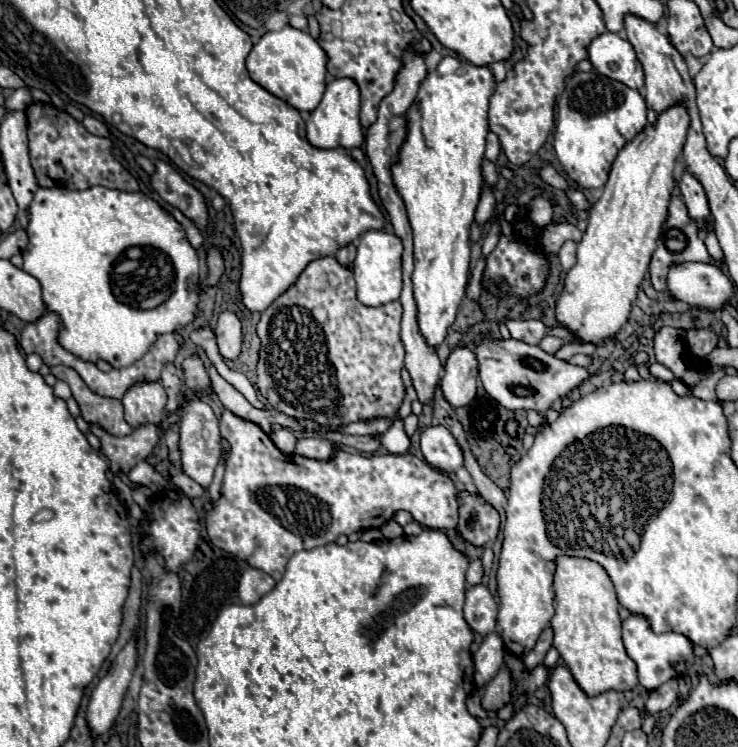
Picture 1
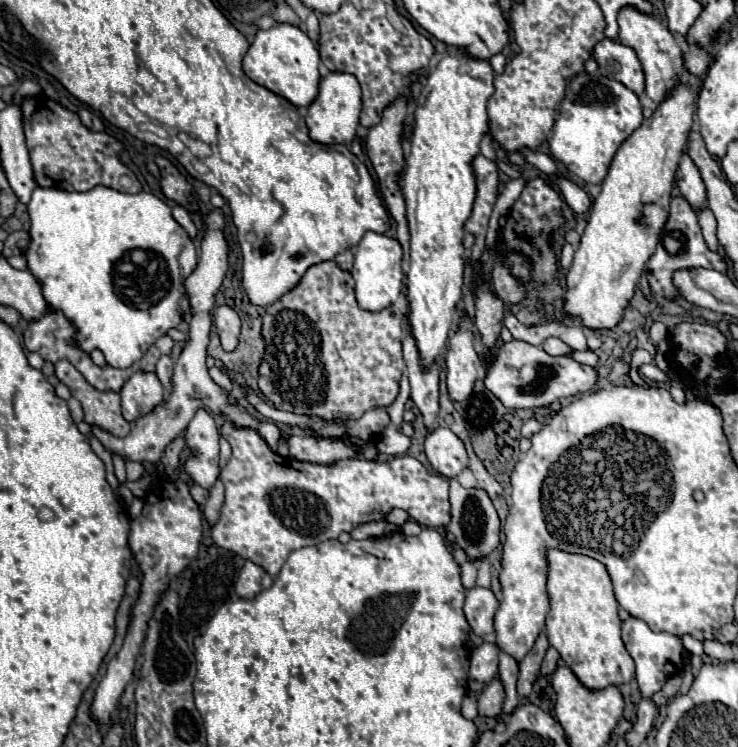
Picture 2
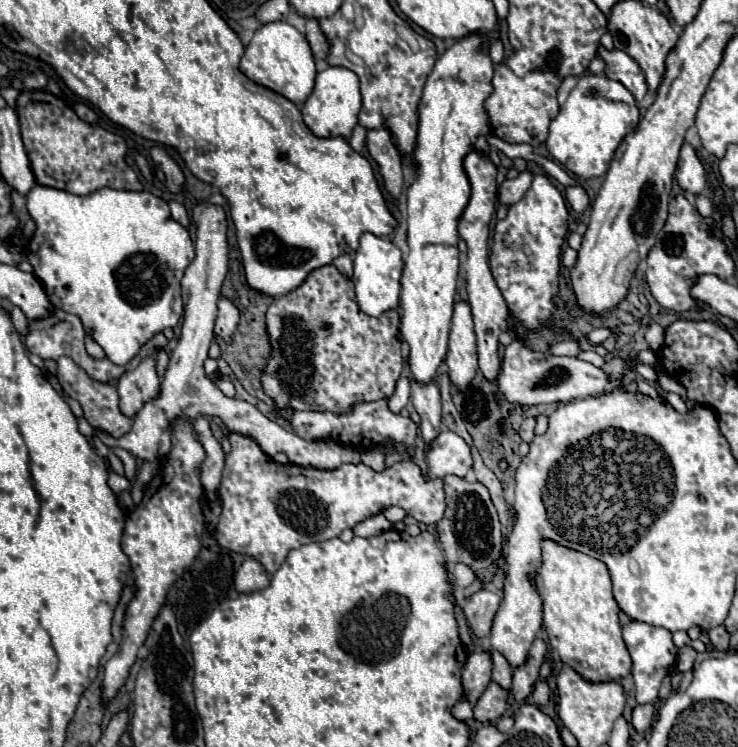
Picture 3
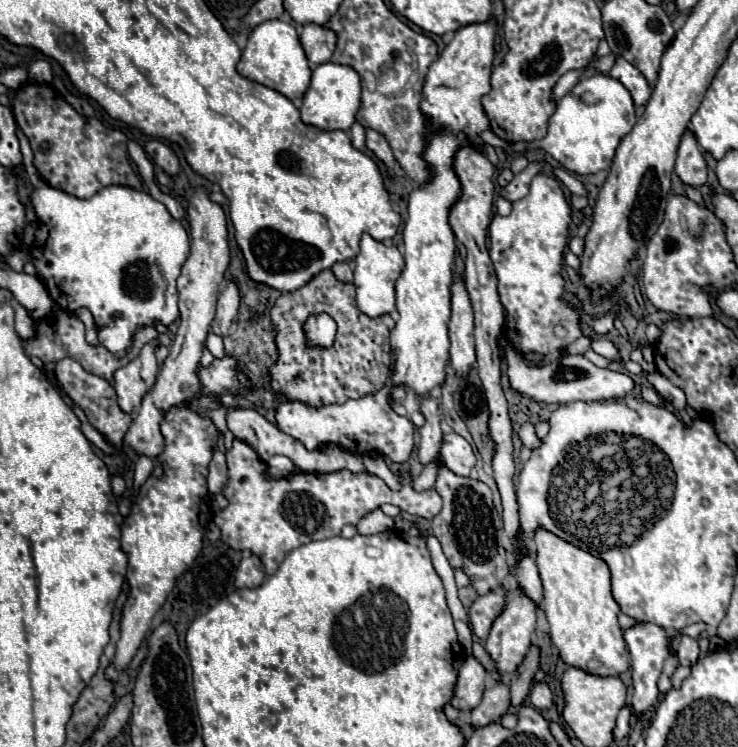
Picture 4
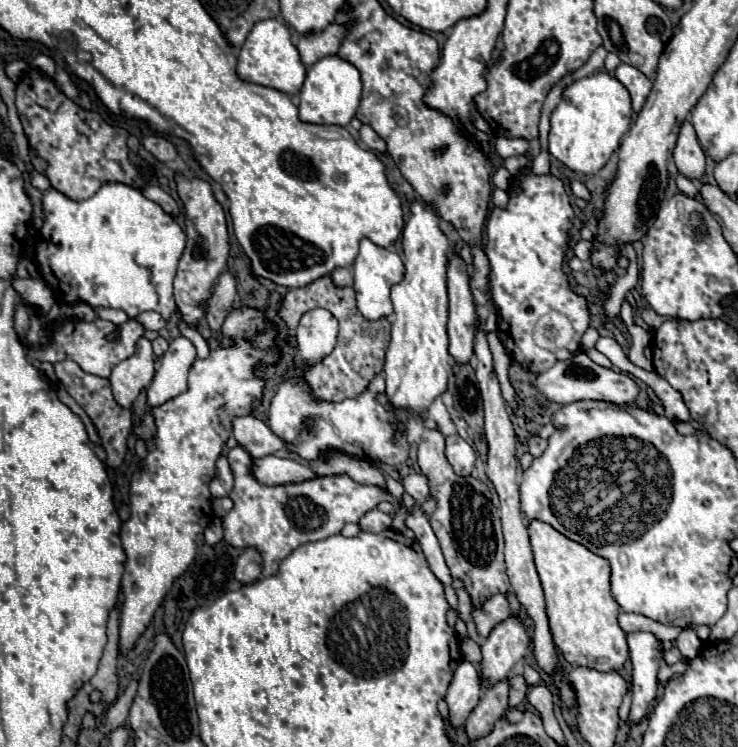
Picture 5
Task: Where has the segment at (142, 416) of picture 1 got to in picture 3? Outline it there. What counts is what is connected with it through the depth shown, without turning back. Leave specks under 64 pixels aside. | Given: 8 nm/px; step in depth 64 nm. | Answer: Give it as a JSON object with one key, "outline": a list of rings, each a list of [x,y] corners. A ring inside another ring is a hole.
{"outline":[[[146,356],[134,370],[124,372],[118,378],[116,388],[120,394],[120,410],[124,412],[124,416],[132,418],[144,406],[144,402],[156,396],[160,388],[154,356]]]}

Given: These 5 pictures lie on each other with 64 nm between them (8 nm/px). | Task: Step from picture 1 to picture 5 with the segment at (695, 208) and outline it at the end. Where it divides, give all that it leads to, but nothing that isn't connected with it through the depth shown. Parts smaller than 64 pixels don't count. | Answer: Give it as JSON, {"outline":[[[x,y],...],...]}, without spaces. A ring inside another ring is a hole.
{"outline":[[[684,120],[680,126],[676,148],[674,148],[674,162],[678,170],[690,180],[700,180],[704,174],[704,166],[706,166],[704,150],[700,148],[696,132],[688,120]]]}

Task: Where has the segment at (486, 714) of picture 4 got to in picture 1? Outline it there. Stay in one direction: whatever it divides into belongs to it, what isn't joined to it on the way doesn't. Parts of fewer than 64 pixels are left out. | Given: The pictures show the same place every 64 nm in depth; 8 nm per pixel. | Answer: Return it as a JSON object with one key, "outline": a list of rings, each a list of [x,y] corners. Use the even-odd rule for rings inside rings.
{"outline":[[[502,668],[486,686],[482,694],[482,708],[484,710],[500,710],[504,704],[510,702],[510,672]]]}

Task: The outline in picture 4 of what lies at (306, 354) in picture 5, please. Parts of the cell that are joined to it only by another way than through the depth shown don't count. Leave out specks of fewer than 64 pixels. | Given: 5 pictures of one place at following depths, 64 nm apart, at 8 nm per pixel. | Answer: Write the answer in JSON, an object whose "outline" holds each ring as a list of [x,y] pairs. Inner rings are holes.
{"outline":[[[314,314],[308,316],[304,322],[304,338],[308,348],[330,348],[336,336],[336,322],[328,314]]]}

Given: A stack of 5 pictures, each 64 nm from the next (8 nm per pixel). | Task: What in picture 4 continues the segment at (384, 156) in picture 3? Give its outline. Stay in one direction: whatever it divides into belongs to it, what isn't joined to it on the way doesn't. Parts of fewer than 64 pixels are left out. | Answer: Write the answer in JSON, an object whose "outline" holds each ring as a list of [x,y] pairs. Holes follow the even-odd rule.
{"outline":[[[366,128],[366,146],[368,146],[368,150],[372,150],[386,164],[388,170],[392,170],[396,160],[394,160],[392,150],[390,150],[390,146],[388,146],[388,142],[386,142],[386,138],[382,134],[378,134],[376,130]]]}

